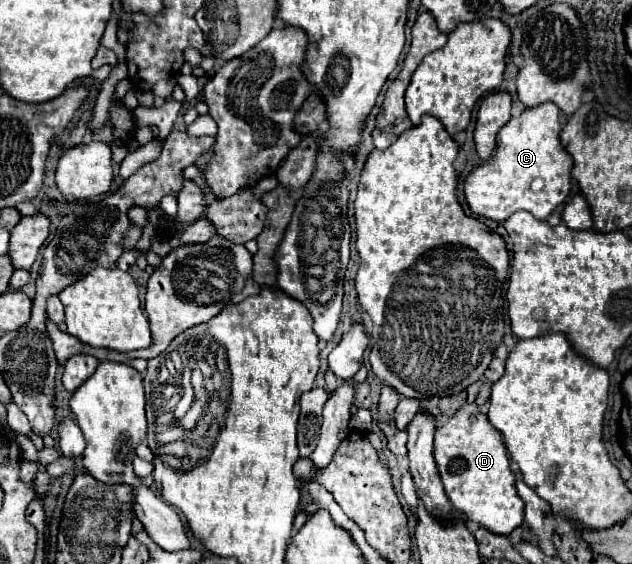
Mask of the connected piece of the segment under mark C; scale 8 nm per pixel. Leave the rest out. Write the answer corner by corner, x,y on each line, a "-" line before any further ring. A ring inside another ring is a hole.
542,102
540,106
526,108
520,116
512,118
498,132
498,146
496,146
492,158
488,162
484,162
482,166
478,166
474,172
470,172
464,182
464,194
466,194
466,202
468,202
470,210
474,214
490,218
494,222
504,222
518,210
528,210
534,214
534,218
546,220
548,214
568,198
568,192
572,186
570,172
574,168
574,160
572,160
572,156
568,156
566,148
560,142
562,122
564,122
564,116
562,116
560,108
552,102

